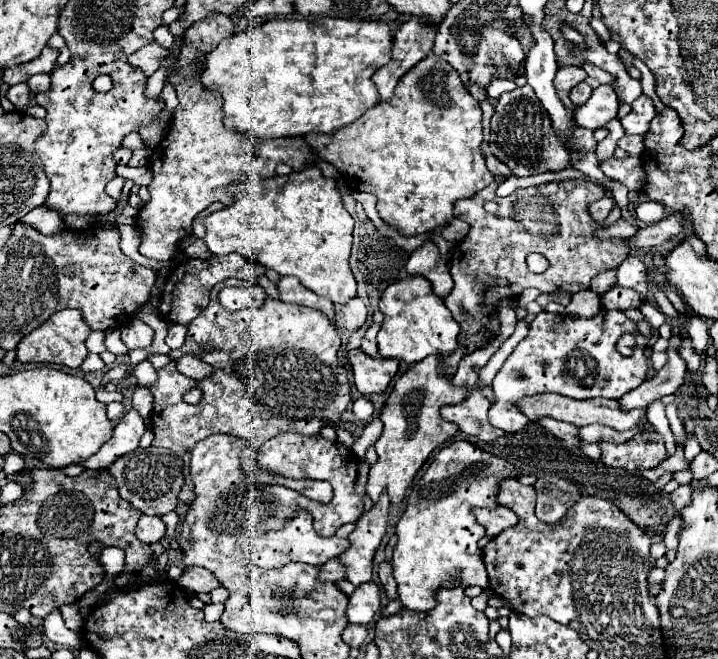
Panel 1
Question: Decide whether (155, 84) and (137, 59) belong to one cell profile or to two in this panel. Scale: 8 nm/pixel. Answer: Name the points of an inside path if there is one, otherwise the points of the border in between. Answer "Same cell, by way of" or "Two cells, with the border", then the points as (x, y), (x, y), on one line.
Two cells, with the border (147, 77), (150, 77), (152, 76), (152, 74), (155, 74), (156, 70), (159, 70), (160, 66), (162, 66), (162, 62), (169, 55), (171, 55)

